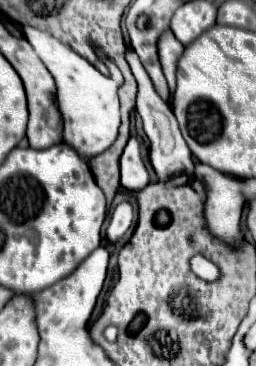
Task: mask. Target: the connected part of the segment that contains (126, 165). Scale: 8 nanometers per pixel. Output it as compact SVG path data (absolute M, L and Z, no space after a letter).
M130 138L120 158L120 184L128 190L142 190L150 182L148 168L140 154L138 138Z

